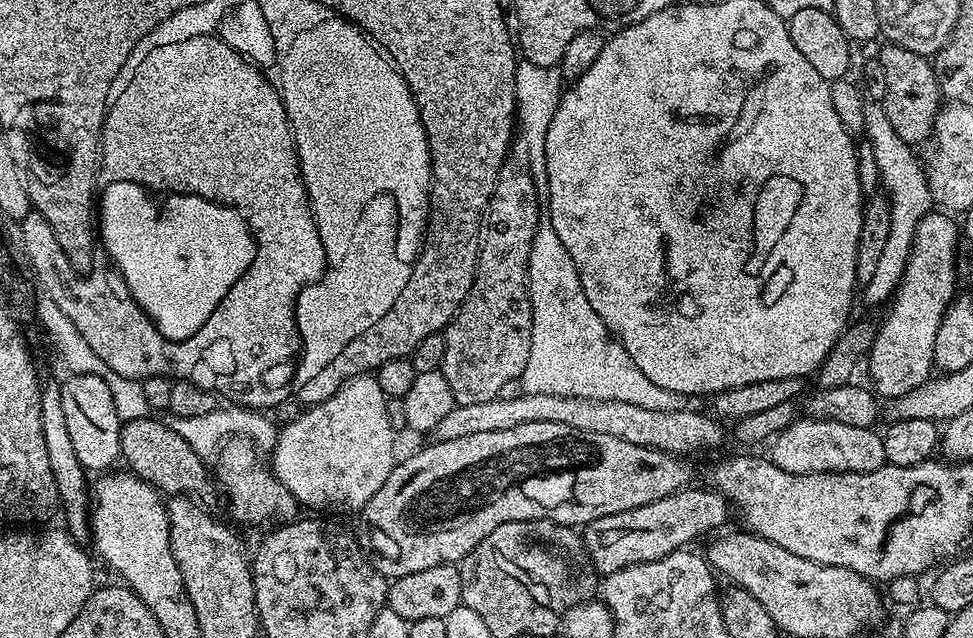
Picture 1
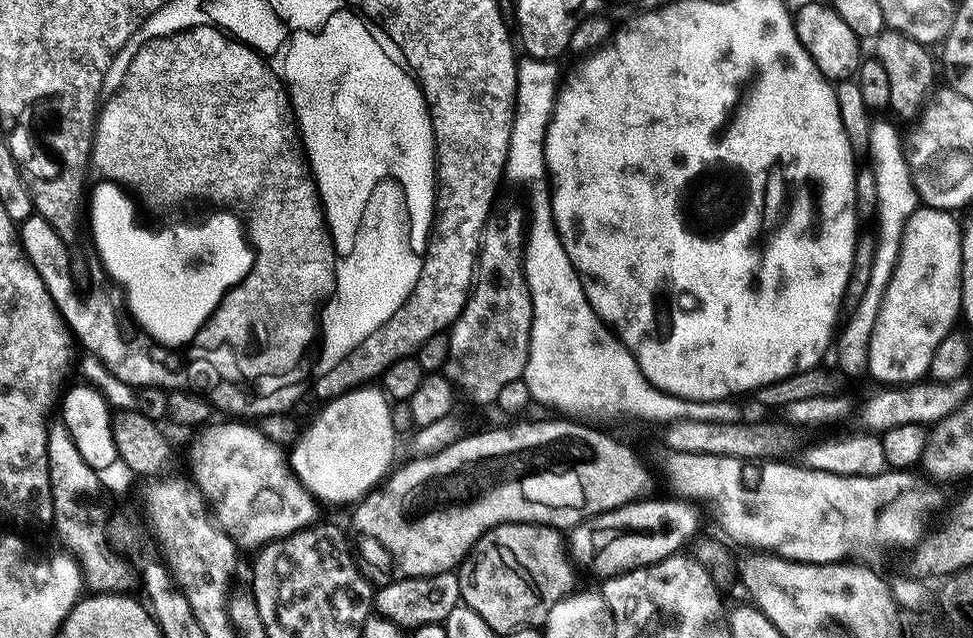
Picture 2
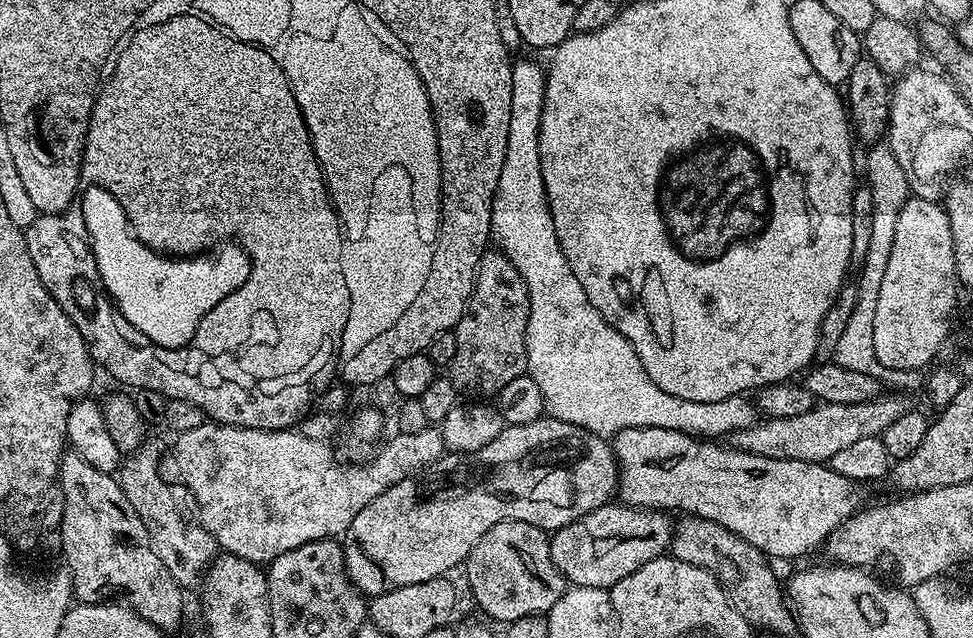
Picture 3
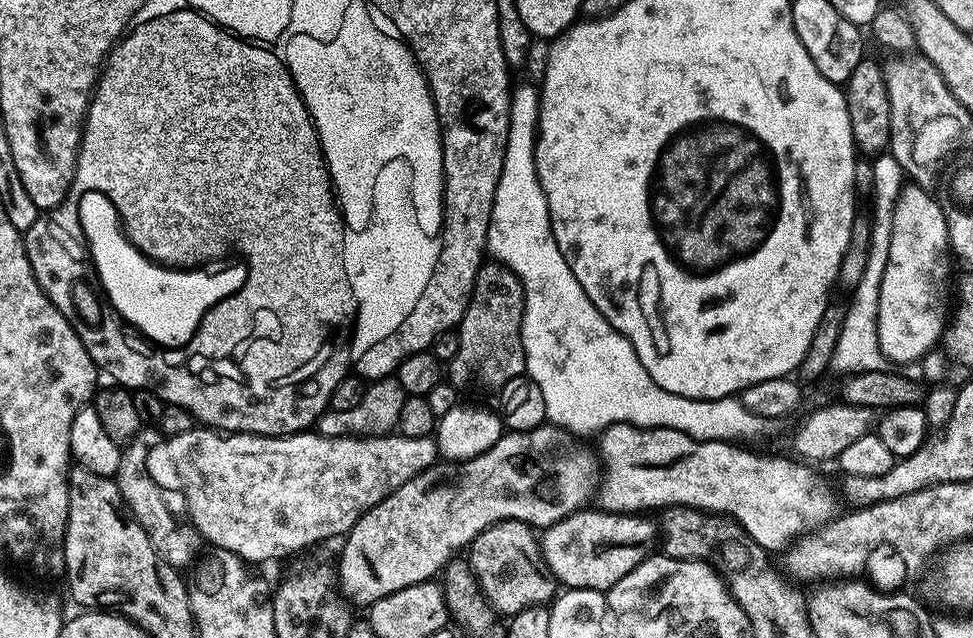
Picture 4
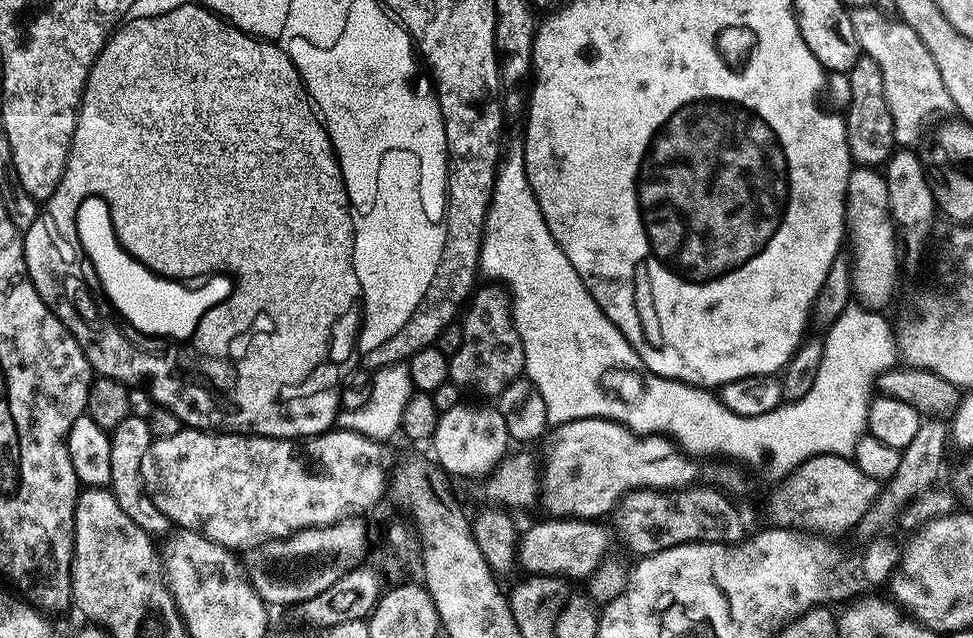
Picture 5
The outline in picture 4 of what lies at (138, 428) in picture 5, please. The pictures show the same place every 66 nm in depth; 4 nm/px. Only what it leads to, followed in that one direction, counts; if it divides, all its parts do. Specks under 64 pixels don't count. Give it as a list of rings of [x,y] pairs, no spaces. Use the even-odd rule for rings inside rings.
[[[144,430],[137,432],[127,444],[123,445],[120,461],[118,462],[118,470],[114,479],[124,499],[125,508],[131,512],[134,519],[138,522],[138,526],[142,526],[142,530],[148,532],[148,537],[154,546],[154,550],[158,550],[158,554],[167,564],[180,570],[183,569],[184,563],[187,565],[197,555],[196,550],[200,544],[202,545],[202,537],[197,532],[196,527],[190,522],[185,523],[185,528],[183,528],[176,521],[176,516],[172,513],[171,506],[168,505],[167,498],[169,499],[169,497],[157,486],[154,478],[150,478],[148,473],[148,450],[150,444],[146,432]]]

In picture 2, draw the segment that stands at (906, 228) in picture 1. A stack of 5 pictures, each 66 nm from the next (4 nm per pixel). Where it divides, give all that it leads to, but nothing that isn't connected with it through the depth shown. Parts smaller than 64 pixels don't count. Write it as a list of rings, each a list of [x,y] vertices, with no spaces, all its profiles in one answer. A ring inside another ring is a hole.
[[[884,120],[873,121],[870,125],[868,167],[874,174],[877,185],[878,204],[876,206],[876,244],[874,263],[870,270],[873,282],[887,282],[897,264],[898,250],[901,248],[902,230],[910,214],[919,207],[919,196],[914,190],[908,160],[904,154],[904,144],[895,126]]]

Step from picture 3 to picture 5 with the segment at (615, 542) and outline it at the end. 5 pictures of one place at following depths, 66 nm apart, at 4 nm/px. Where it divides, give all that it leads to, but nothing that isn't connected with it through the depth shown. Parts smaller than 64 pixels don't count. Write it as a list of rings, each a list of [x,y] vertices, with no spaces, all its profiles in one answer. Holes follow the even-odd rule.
[[[544,518],[541,524],[532,524],[525,532],[523,529],[518,540],[519,559],[532,574],[587,581],[610,556],[608,551],[612,548],[614,532],[607,523],[605,524],[596,520]]]

